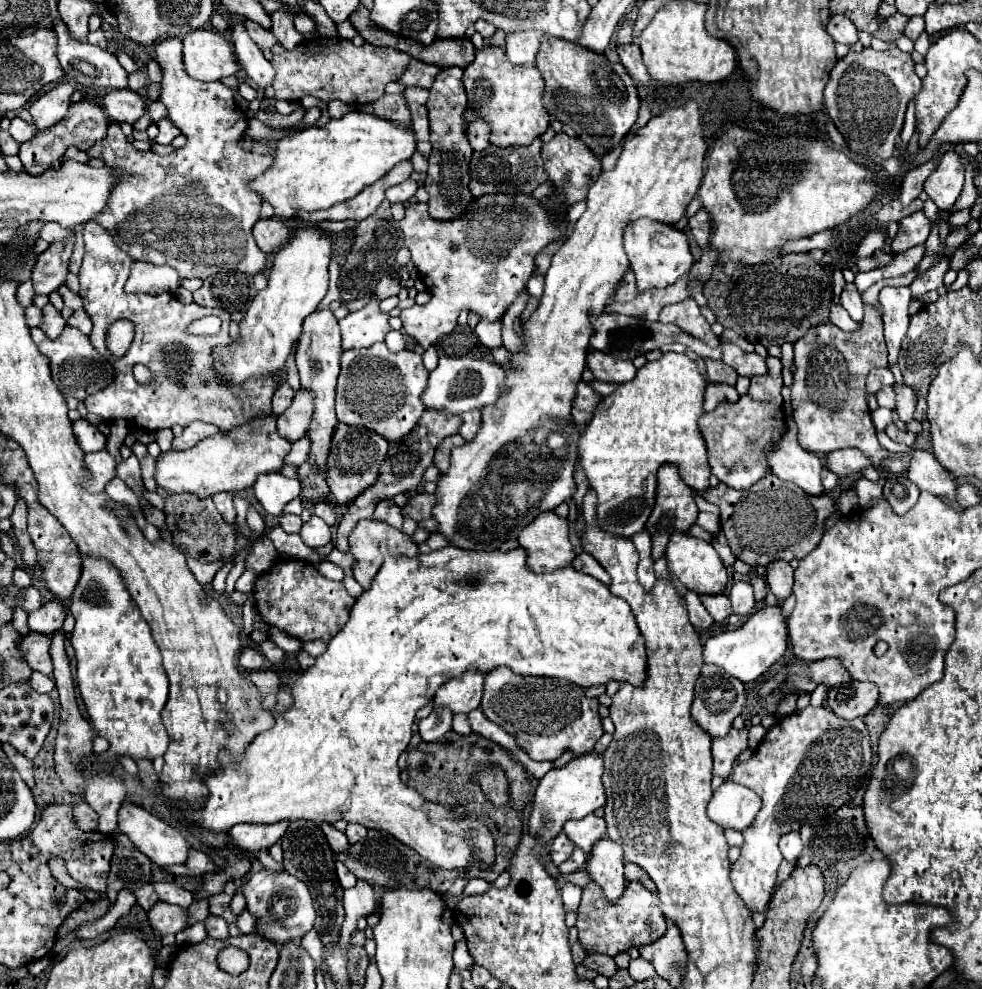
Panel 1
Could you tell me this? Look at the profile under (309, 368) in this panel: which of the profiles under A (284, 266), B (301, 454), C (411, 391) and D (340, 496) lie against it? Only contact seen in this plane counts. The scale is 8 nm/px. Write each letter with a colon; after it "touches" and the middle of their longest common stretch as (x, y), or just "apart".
A: touches (302, 330)
B: touches (310, 446)
C: touches (336, 387)
D: touches (330, 446)

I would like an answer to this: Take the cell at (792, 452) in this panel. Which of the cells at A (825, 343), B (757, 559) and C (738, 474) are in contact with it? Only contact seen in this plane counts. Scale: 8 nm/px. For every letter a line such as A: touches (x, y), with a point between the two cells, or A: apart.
A: touches (799, 442)
B: touches (796, 485)
C: touches (773, 451)

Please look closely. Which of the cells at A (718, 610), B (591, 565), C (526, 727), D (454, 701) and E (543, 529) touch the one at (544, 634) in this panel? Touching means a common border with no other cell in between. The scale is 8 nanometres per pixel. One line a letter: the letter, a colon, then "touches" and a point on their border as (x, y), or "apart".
A: apart
B: touches (589, 575)
C: touches (535, 676)
D: touches (457, 677)
E: touches (536, 571)

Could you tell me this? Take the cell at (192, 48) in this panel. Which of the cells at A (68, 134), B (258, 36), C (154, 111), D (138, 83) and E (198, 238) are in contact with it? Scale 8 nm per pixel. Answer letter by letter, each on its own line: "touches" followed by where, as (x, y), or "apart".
A: apart
B: apart
C: apart
D: apart
E: touches (187, 72)

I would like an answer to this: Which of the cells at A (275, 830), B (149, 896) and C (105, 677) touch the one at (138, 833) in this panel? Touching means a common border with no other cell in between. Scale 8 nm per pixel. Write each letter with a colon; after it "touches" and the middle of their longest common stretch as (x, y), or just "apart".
A: apart
B: apart
C: touches (117, 813)

